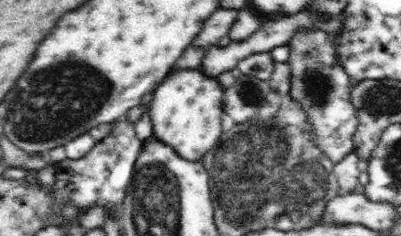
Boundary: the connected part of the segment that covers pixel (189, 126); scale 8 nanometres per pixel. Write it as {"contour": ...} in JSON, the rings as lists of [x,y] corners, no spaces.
{"contour":[[[200,68],[173,70],[153,94],[147,108],[155,138],[168,144],[185,160],[202,160],[223,134],[221,117],[224,114],[224,90],[217,78],[205,77]]]}

